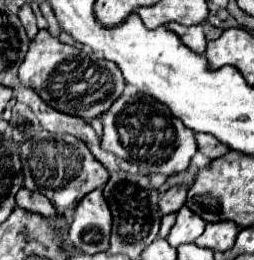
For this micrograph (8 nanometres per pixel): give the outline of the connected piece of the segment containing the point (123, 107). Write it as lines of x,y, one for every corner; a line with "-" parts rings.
122,94
122,98
118,98
118,102
114,102
114,106
110,106
110,110
106,110
106,114
100,116
104,124
100,146
106,152
112,152
122,160
132,162
150,174
160,172
172,176
188,168
190,158
198,150
198,146
194,140
194,132
186,130
182,120
172,116
168,118
164,110
158,110
156,106
160,104
156,104
150,96

